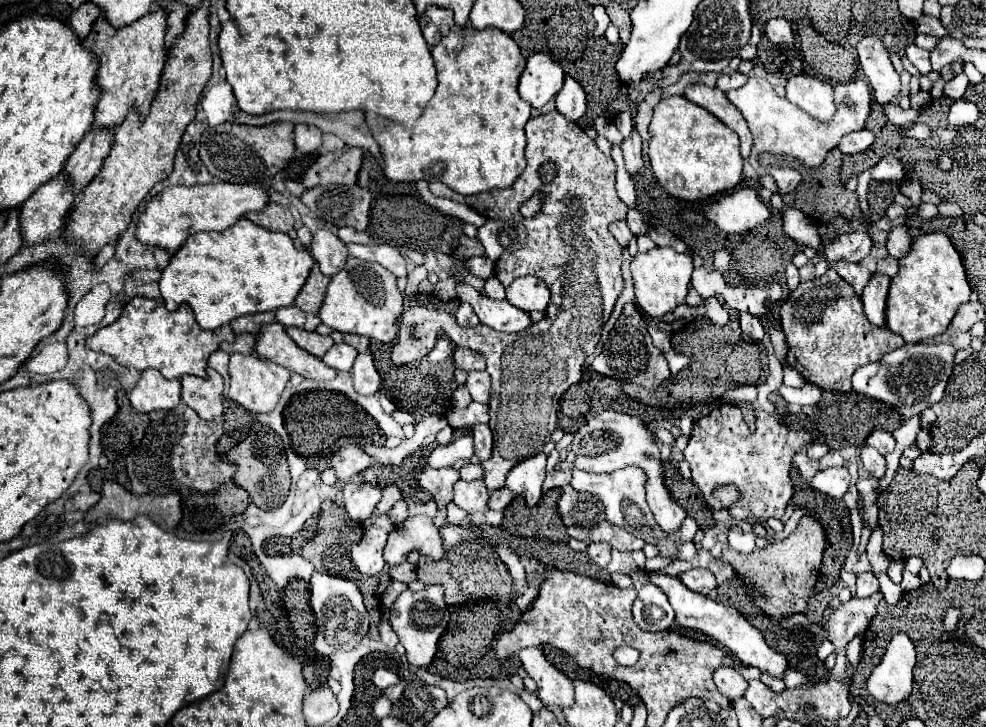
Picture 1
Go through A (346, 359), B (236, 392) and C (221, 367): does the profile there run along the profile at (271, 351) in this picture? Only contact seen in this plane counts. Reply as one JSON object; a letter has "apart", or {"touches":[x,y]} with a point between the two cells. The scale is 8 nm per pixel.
{"A":{"touches":[328,365]},"B":{"touches":[273,361]},"C":"apart"}

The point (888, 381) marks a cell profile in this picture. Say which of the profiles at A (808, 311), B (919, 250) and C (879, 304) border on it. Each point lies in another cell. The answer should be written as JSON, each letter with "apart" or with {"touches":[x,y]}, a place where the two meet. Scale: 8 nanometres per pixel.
{"A":{"touches":[870,363]},"B":{"touches":[917,342]},"C":"apart"}

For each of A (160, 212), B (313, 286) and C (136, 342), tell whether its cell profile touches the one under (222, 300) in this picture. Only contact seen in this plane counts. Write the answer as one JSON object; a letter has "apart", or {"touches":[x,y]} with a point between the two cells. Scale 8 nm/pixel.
{"A":{"touches":[207,230]},"B":{"touches":[304,283]},"C":{"touches":[191,309]}}

